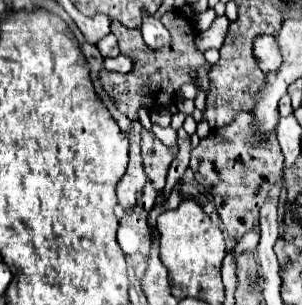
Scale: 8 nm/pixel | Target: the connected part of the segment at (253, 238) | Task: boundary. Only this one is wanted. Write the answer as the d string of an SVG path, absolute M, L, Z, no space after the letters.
M253 228L247 232L238 242L233 243L231 253L234 255L234 260L236 260L243 251L255 250L259 242L259 237L260 230Z

